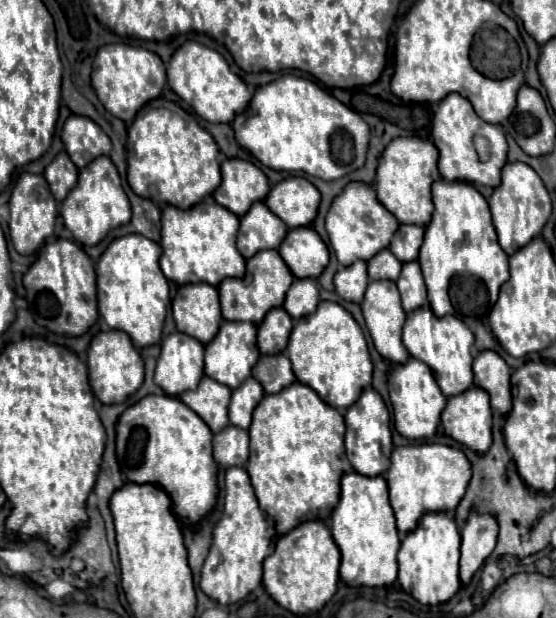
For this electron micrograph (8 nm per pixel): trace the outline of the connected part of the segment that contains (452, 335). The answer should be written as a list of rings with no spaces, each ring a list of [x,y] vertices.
[[[417,308],[415,312],[411,312],[403,326],[405,348],[409,350],[411,356],[423,360],[431,368],[445,396],[455,396],[455,392],[463,392],[463,388],[469,388],[473,384],[473,370],[471,370],[471,362],[474,359],[471,356],[473,342],[475,342],[473,332],[459,318],[453,316],[437,318],[429,308]]]

